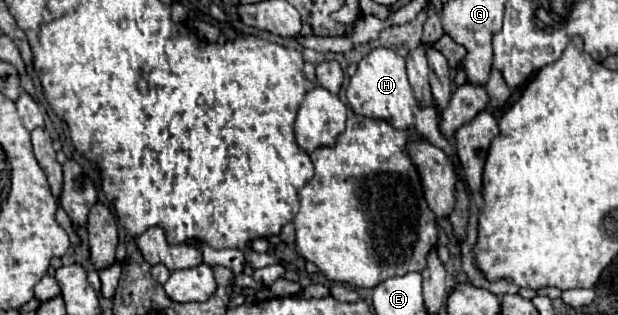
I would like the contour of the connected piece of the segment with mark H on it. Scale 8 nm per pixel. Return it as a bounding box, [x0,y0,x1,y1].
[347,48,455,156]

